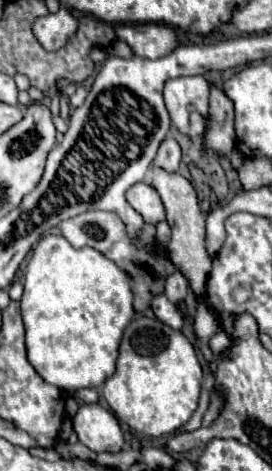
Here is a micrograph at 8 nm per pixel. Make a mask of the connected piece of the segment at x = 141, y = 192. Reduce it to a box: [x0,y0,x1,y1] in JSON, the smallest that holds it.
[126,183,164,225]

